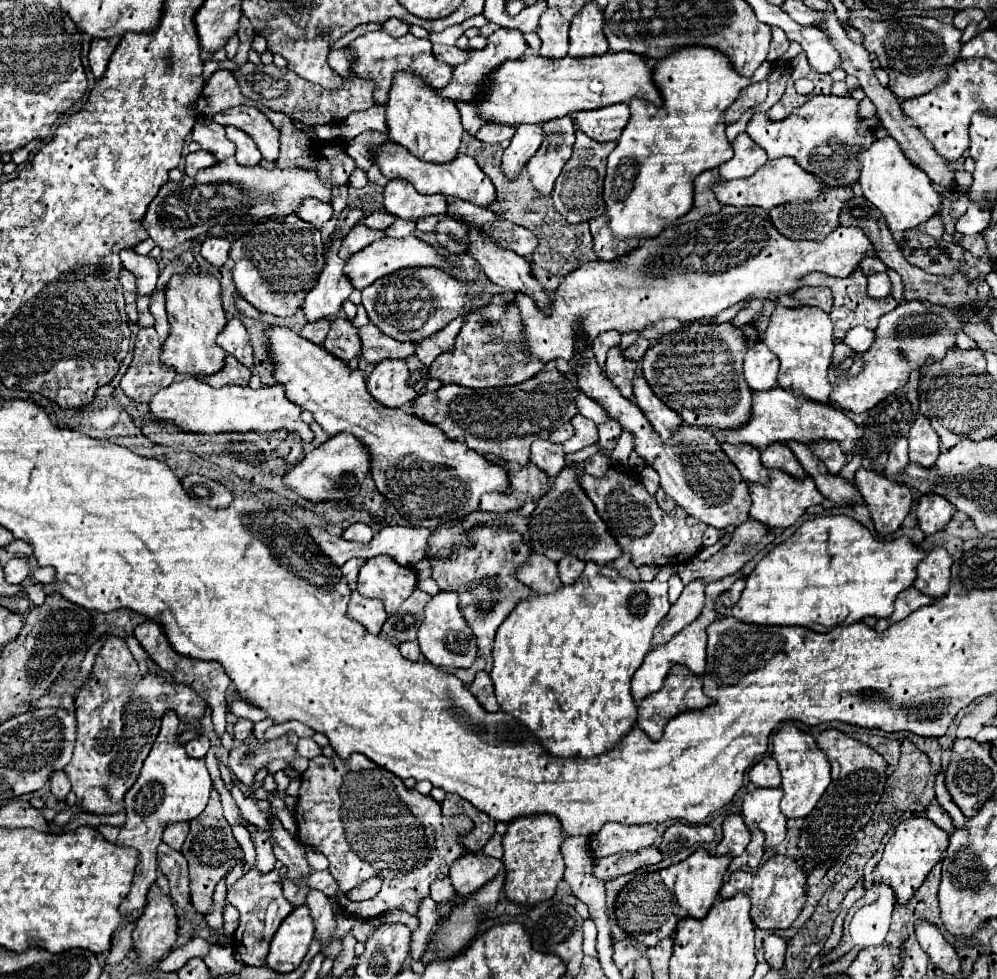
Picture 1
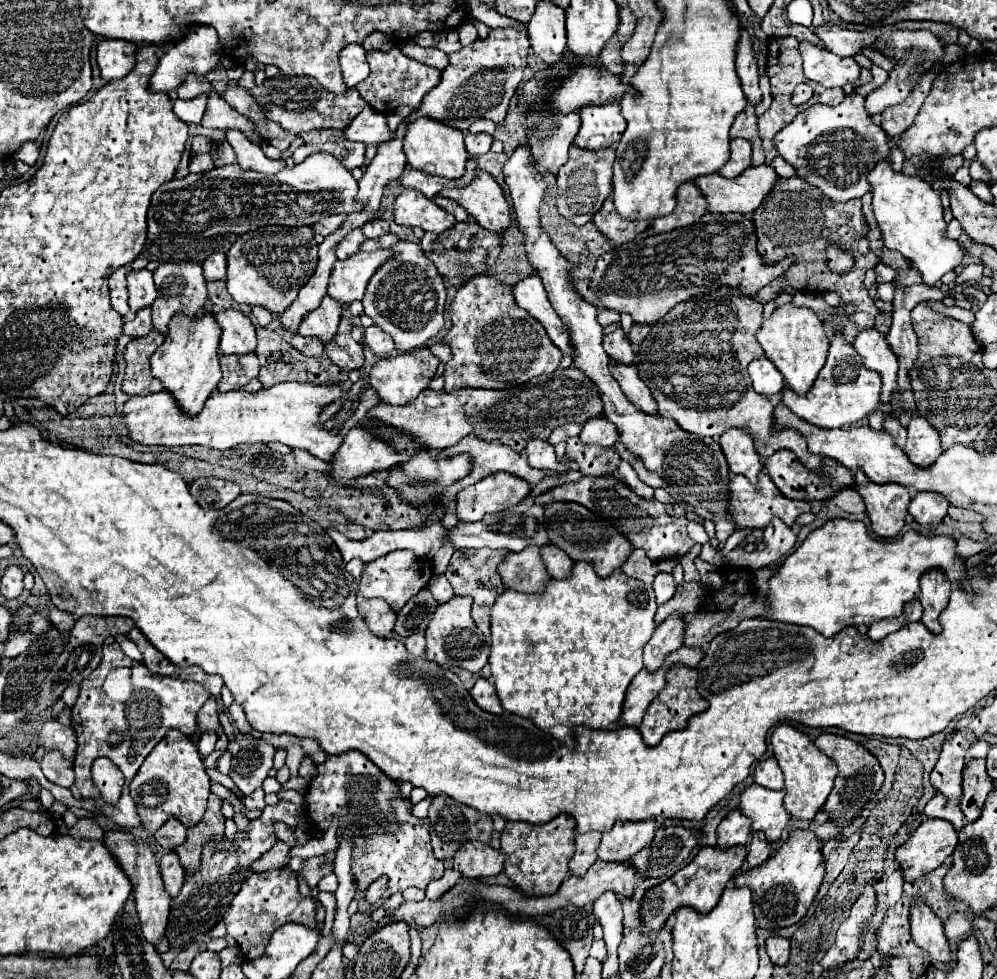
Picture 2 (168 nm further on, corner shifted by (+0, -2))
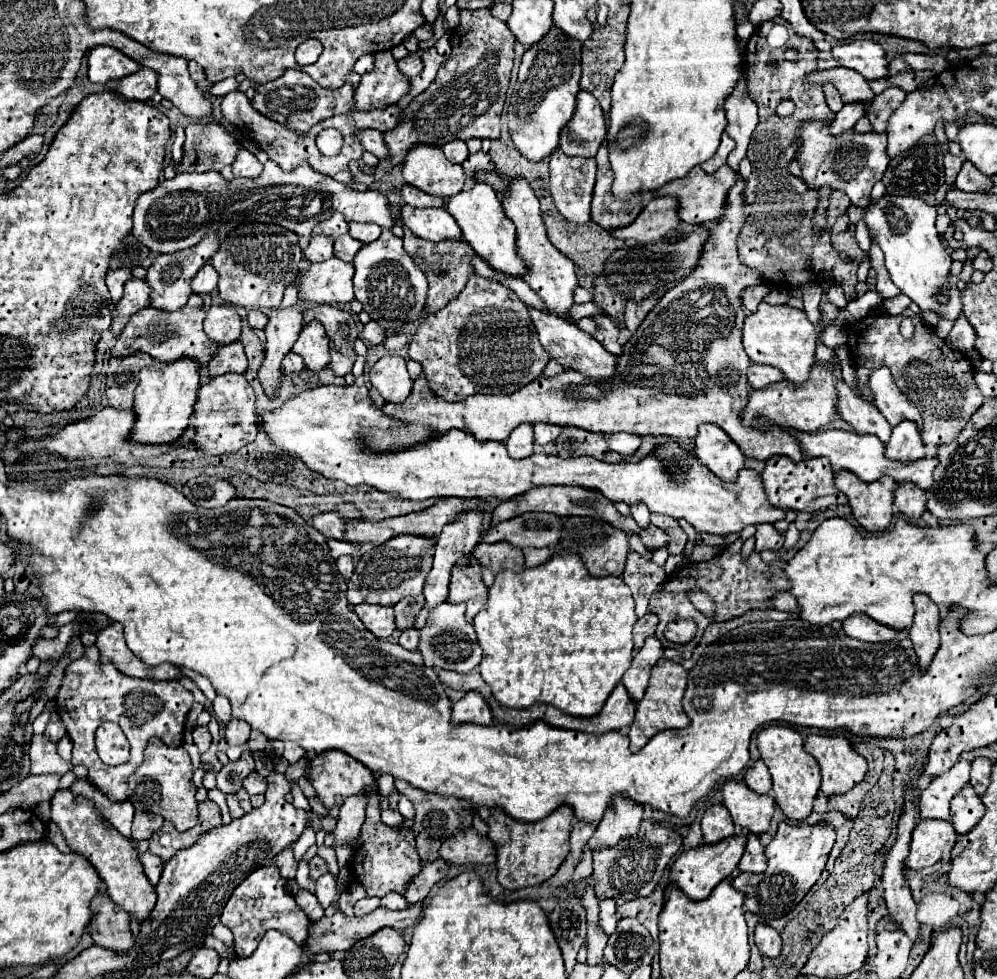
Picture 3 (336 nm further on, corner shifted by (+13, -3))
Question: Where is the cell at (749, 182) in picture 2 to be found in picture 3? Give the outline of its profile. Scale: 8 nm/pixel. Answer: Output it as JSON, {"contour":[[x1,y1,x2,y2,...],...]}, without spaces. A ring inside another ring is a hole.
{"contour":[[723,165,715,173,705,173,701,167,693,167,689,171,689,175,675,179,671,183,665,183,661,187,661,191,653,191,653,195,675,197,679,203,679,219,689,225,699,225,699,223,715,221,721,217,721,211,725,211,725,195,729,191,729,187,733,187,735,179,737,179,737,173,733,169,729,169,727,165]]}

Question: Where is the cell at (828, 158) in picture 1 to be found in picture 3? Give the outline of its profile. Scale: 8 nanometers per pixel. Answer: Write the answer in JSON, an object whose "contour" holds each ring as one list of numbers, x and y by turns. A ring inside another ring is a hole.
{"contour":[[807,123,805,131,801,131,801,151,797,155,797,163,803,171,803,181,811,189,819,189,829,185,831,189,839,189,849,195,855,207,867,207,871,201,871,189,877,181,881,181,887,165,887,135,885,133,855,133,845,131,841,135,829,135,829,125,825,123]]}

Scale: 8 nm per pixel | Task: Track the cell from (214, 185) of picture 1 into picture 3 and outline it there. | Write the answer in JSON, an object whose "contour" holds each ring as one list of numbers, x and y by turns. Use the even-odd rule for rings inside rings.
{"contour":[[273,161,265,163,265,169,261,173,259,179,233,179,231,183,227,183,217,171,207,171,207,173,177,173,171,181,161,181,155,189,143,193,137,199,135,205,135,213,133,213,133,235,139,243,143,243,149,251,153,253,175,253,179,249,187,249,197,245,205,233,217,229,221,233,231,231,237,223,275,223,281,225,297,235,311,235,311,229,323,221,329,219,333,213,343,213,347,221,359,221,359,223,377,223,379,227,391,229,395,225,391,211,389,211,389,203,387,197,381,191,369,189,365,193,351,189,349,185,343,185,335,179,329,179,327,175,317,175,317,171,313,171,311,167,297,167,291,173,281,171,279,165,275,165]]}

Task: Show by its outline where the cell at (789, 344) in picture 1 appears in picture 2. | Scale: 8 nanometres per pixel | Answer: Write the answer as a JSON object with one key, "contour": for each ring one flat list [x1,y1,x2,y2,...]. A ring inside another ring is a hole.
{"contour":[[784,304,776,308,774,314,762,324,762,328,758,330,758,342,764,354,774,362,774,366,784,376,786,386,798,396,804,396,812,388,818,372,822,370,826,362,830,338,824,330,822,320,816,316,814,310]]}

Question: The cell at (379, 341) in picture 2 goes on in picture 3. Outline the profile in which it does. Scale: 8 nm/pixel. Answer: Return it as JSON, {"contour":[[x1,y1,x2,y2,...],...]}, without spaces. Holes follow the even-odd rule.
{"contour":[[369,321,363,329,363,341,371,347,371,345,381,345,385,339,385,329,381,329,379,323]]}

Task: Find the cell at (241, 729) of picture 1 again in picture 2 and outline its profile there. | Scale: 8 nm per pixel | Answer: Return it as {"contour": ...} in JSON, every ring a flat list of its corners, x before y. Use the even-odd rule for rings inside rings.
{"contour":[[232,704,232,706,228,708,228,712,230,712,230,716,232,716,232,720,234,720,236,728,238,728,238,732,240,732,240,734,250,734,252,726,250,726,244,710,242,710,238,704]]}

